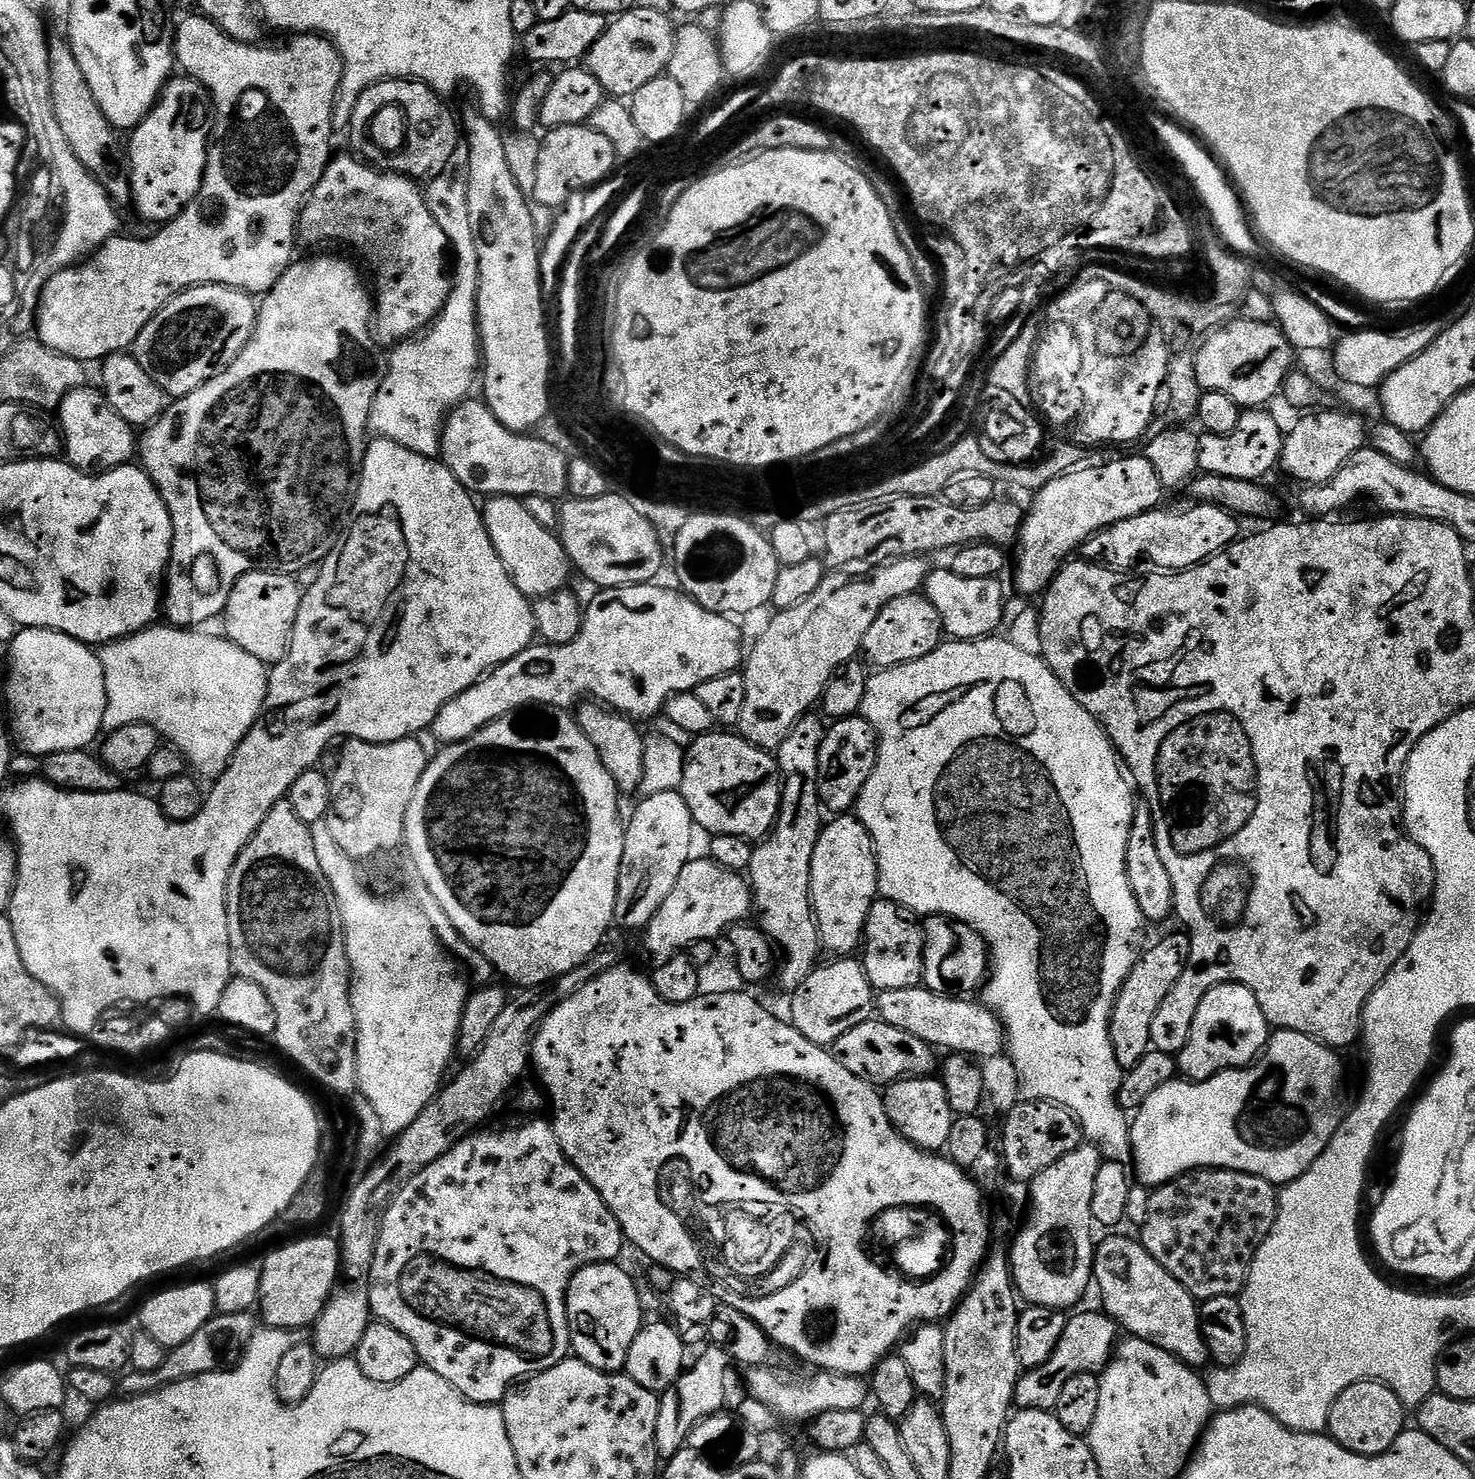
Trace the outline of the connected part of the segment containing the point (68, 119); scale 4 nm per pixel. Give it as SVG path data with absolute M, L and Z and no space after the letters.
M67 39L52 40L48 46L50 58L50 94L52 95L53 116L61 127L67 145L74 152L82 166L86 168L104 188L106 194L116 206L131 205L132 183L128 177L130 171L125 145L120 144L117 129L102 114L102 106L94 102L94 90L86 86L86 74L78 66L72 47Z

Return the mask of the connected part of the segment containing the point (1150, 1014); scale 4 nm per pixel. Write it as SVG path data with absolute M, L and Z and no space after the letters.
M1179 931L1162 937L1153 948L1145 947L1141 951L1134 970L1130 970L1126 982L1116 996L1108 1033L1114 1046L1114 1058L1120 1068L1127 1070L1138 1066L1138 1062L1142 1062L1142 1058L1150 1051L1150 1026L1154 1023L1154 1014L1158 1014L1166 994L1174 990L1178 978L1182 978L1186 970L1188 955L1192 952L1192 937L1187 931Z

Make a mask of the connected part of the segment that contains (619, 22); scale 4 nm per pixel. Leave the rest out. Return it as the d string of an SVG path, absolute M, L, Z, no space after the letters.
M639 6L628 12L621 12L609 23L608 29L590 46L582 61L594 78L603 86L605 93L612 98L630 98L646 82L665 75L668 63L674 54L677 25L672 24L672 16L667 12L644 9Z

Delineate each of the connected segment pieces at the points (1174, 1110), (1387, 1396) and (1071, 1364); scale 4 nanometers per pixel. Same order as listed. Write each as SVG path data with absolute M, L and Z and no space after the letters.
M1276 1030L1269 1035L1268 1047L1264 1049L1259 1059L1246 1068L1227 1068L1226 1071L1210 1077L1209 1080L1199 1081L1177 1078L1171 1080L1166 1086L1160 1086L1139 1108L1131 1121L1132 1164L1134 1165L1134 1172L1136 1168L1137 1173L1135 1172L1135 1175L1138 1180L1138 1175L1140 1175L1139 1183L1144 1186L1169 1184L1174 1178L1185 1176L1187 1172L1199 1172L1202 1168L1225 1168L1231 1172L1254 1174L1258 1178L1266 1178L1266 1182L1277 1186L1294 1182L1302 1174L1306 1174L1306 1170L1310 1170L1310 1166L1314 1166L1314 1162L1318 1162L1322 1150L1326 1150L1326 1146L1330 1146L1334 1134L1338 1134L1345 1116L1350 1111L1348 1080L1344 1077L1344 1064L1340 1061L1340 1056L1339 1051L1327 1048L1325 1044L1321 1044L1319 1040L1310 1038L1306 1034Z
M1376 1380L1358 1382L1338 1394L1338 1402L1334 1402L1328 1415L1326 1432L1354 1454L1377 1456L1390 1451L1394 1442L1406 1431L1404 1408L1406 1404L1401 1400L1400 1394L1387 1388L1385 1384L1379 1384Z
M1103 1311L1080 1312L1068 1316L1068 1325L1058 1340L1054 1354L1042 1366L1029 1368L1016 1383L1016 1398L1014 1401L1017 1409L1029 1408L1030 1410L1055 1409L1058 1398L1062 1395L1062 1386L1070 1382L1070 1378L1078 1378L1078 1374L1097 1374L1104 1371L1111 1362L1118 1343L1118 1325L1111 1316Z

